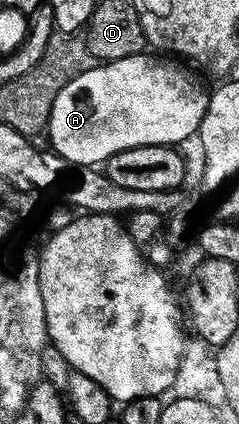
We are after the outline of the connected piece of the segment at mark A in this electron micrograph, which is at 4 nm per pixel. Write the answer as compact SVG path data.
M141 53L135 57L97 64L63 86L54 98L45 131L49 136L50 149L78 166L97 166L106 163L109 156L129 148L177 146L190 135L192 137L198 131L208 106L208 91L206 88L204 90L198 78L189 70L190 67L181 69L174 59L149 55Z

